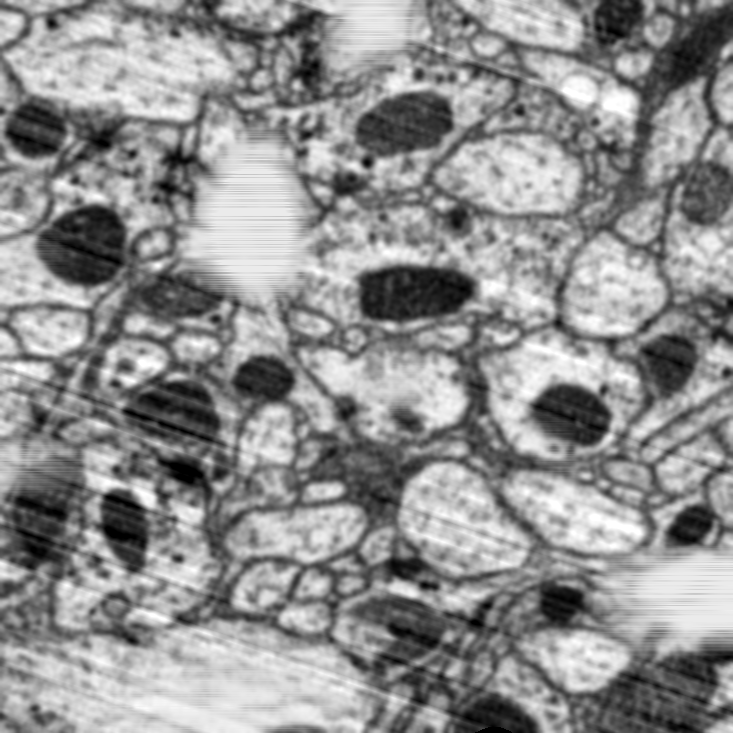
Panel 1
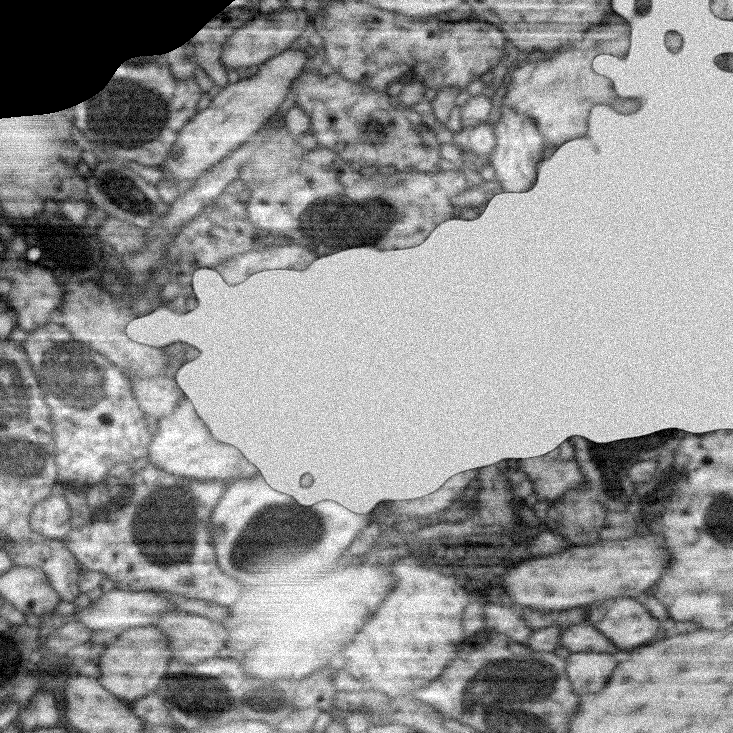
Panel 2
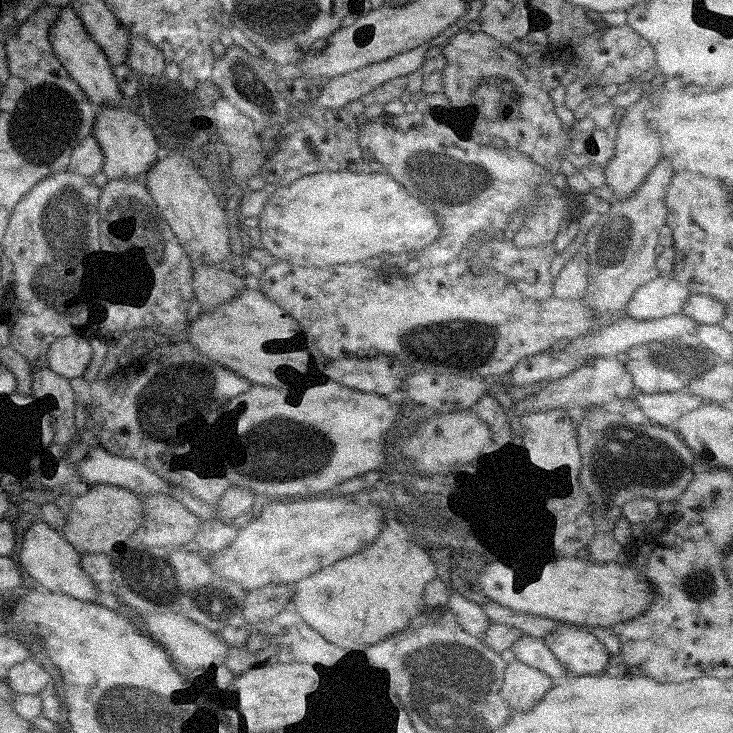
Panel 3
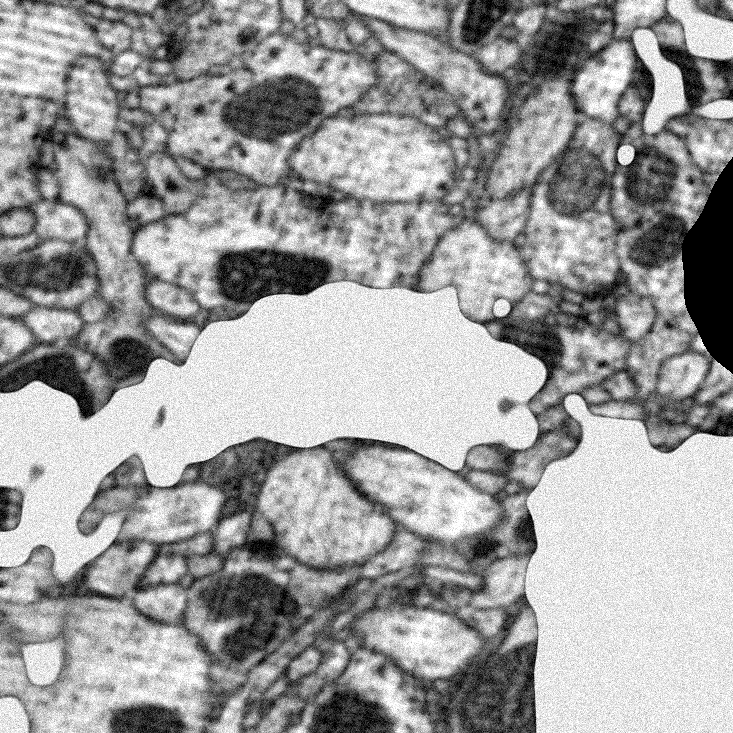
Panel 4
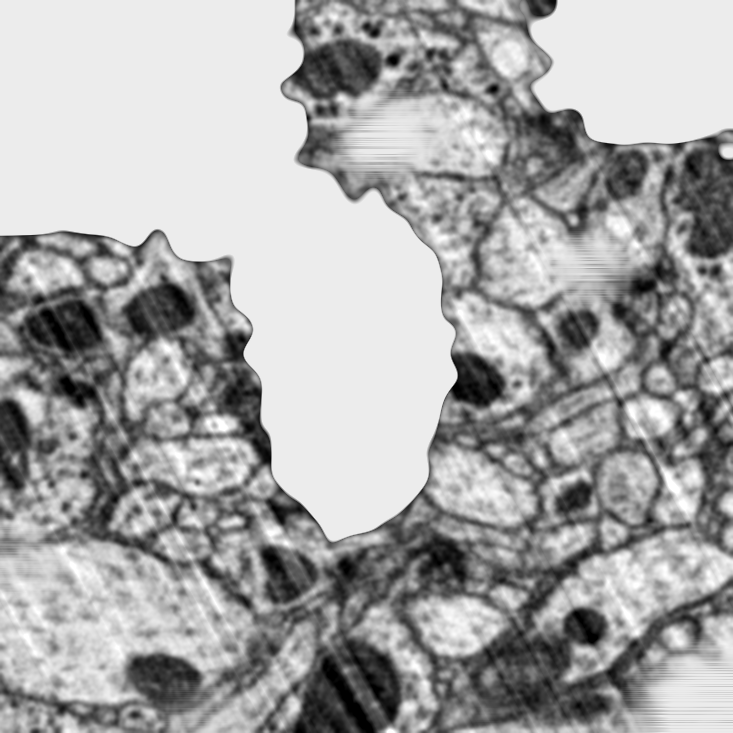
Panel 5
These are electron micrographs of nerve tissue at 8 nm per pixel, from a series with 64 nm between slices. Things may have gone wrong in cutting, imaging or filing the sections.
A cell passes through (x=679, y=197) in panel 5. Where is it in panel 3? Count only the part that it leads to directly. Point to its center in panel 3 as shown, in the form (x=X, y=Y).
(x=53, y=238)

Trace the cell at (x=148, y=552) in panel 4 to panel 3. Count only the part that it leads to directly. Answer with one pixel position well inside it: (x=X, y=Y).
(x=580, y=653)

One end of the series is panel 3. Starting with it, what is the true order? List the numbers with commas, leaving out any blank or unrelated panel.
3, 2, 4, 1, 5

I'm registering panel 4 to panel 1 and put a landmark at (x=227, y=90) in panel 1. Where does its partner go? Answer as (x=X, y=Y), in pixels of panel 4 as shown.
(x=100, y=68)

